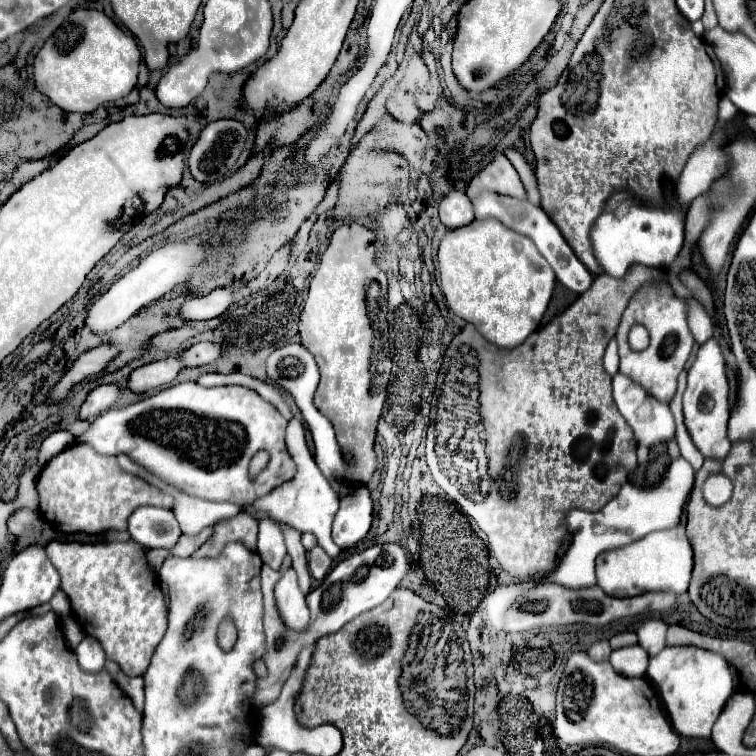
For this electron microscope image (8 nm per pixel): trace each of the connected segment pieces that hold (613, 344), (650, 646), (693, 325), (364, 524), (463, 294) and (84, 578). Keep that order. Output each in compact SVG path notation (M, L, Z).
M615 337L610 340L609 346L607 346L607 352L605 352L603 364L605 364L605 370L607 370L611 376L619 370L618 344Z
M655 618L645 620L637 630L639 646L643 646L649 656L655 656L665 648L665 634L667 634L667 624L665 622L655 620Z
M694 298L686 300L689 304L689 328L695 336L697 344L705 344L713 336L713 324L705 308Z
M359 488L359 494L343 496L341 508L333 520L333 542L339 548L351 548L363 540L373 522L373 500L369 488Z
M473 220L467 226L449 230L439 244L437 264L447 306L459 318L471 322L485 340L501 348L519 346L539 326L555 288L555 274L535 248L533 240L505 228L499 220Z
M53 540L45 550L61 574L61 590L69 596L85 632L101 642L107 658L115 660L127 676L143 676L167 630L165 596L147 562L147 550L135 540L107 544Z

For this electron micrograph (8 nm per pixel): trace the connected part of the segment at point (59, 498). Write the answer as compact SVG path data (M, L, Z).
M73 444L73 446L65 448L63 452L59 452L43 468L43 472L37 480L37 490L39 490L39 498L41 498L39 508L45 516L45 520L61 532L89 532L89 534L95 534L95 532L105 532L105 530L111 530L111 528L113 530L125 530L129 514L139 506L149 504L149 506L173 508L173 498L169 494L163 494L161 490L147 484L139 476L131 476L131 474L123 472L113 456L99 454L89 444Z

